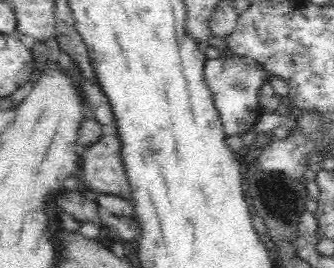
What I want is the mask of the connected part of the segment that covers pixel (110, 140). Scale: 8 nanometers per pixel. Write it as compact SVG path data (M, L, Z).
M102 127L102 139L81 154L81 161L84 174L78 181L81 189L124 200L131 198L130 184L122 164L122 144L114 127Z

